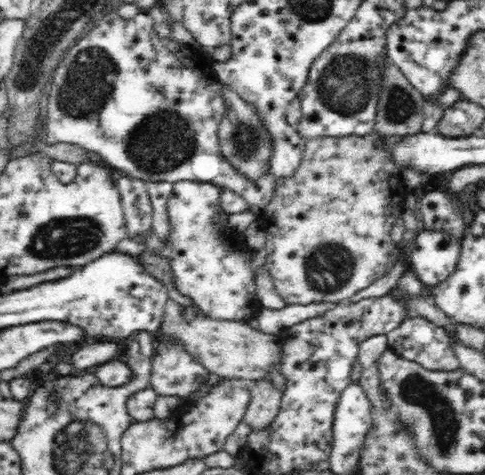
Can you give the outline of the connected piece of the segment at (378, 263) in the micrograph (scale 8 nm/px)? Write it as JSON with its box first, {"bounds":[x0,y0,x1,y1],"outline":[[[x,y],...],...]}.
{"bounds":[256,132,399,305],"outline":[[[373,132],[369,134],[369,136],[359,137],[359,136],[347,136],[347,137],[317,137],[315,140],[306,140],[304,151],[303,151],[303,158],[301,164],[297,167],[297,170],[291,174],[291,176],[287,176],[287,178],[276,178],[275,180],[275,194],[273,194],[273,198],[269,200],[269,204],[265,206],[265,208],[260,210],[258,217],[256,218],[257,225],[266,232],[266,241],[263,245],[263,249],[266,252],[266,263],[264,267],[269,271],[270,278],[273,280],[275,290],[277,294],[283,298],[285,301],[285,305],[292,305],[292,304],[319,304],[322,302],[332,302],[338,303],[346,299],[350,299],[354,294],[357,294],[362,288],[367,288],[367,286],[373,285],[376,281],[380,280],[383,276],[390,271],[389,264],[393,263],[391,260],[391,256],[393,256],[395,242],[391,240],[391,229],[395,224],[395,218],[393,218],[393,214],[389,214],[387,210],[391,208],[391,202],[393,202],[393,192],[391,192],[391,184],[387,182],[391,176],[397,176],[397,170],[395,170],[395,163],[393,157],[389,155],[389,146],[391,143],[395,143],[399,141],[399,137],[389,137],[389,138],[382,138],[378,133]]]}

